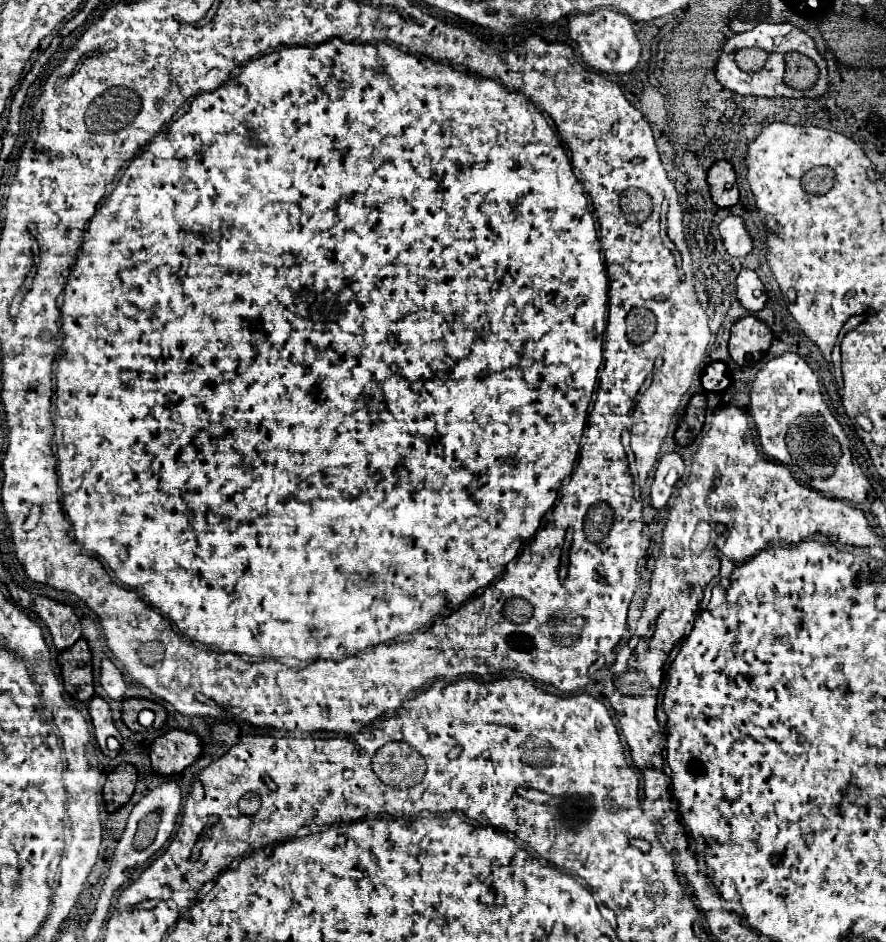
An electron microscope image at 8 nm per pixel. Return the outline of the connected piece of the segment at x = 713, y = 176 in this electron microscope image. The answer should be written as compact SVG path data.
M718 160L710 170L708 170L708 186L710 186L710 196L712 202L720 208L730 208L738 202L738 186L736 186L736 176L734 168L726 160Z

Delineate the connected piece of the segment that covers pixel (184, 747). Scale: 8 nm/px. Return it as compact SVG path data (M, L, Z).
M170 730L152 742L150 770L160 776L180 774L186 766L198 760L200 752L200 738L194 732Z

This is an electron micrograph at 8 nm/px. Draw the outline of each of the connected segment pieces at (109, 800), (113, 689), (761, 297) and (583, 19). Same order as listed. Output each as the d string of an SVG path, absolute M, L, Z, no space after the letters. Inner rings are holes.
M122 764L114 772L108 774L106 784L104 784L104 804L106 804L108 812L116 812L124 804L128 804L128 800L134 792L136 780L138 780L138 774L128 764ZM124 770L128 770L128 772L124 772Z
M102 660L102 672L100 672L100 684L106 690L106 694L112 700L122 700L124 692L126 692L126 682L122 678L122 672L110 662L110 660Z
M744 268L736 276L736 298L750 312L762 310L762 306L766 302L766 292L764 292L764 284L760 282L760 278L754 270Z
M596 10L592 14L576 14L568 22L568 32L572 40L578 44L582 60L600 72L626 74L640 60L640 42L634 34L630 18L622 12Z

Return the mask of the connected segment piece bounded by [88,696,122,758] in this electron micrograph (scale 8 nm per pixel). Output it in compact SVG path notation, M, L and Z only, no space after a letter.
M96 696L96 698L90 700L88 710L90 710L92 724L94 724L94 736L96 736L96 742L98 742L100 750L102 750L102 754L106 754L108 758L116 758L118 752L110 752L110 750L106 748L106 738L108 738L108 736L122 738L122 736L120 736L120 732L116 730L114 722L112 722L112 712L110 712L108 702Z

